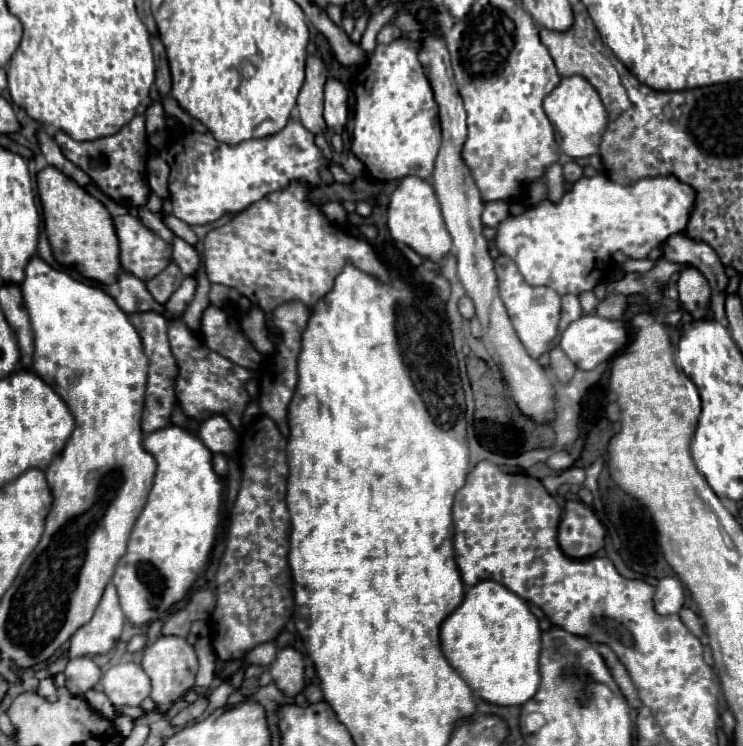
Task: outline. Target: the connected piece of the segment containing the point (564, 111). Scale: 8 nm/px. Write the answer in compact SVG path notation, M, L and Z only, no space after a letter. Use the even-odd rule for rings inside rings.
M581 75L561 79L561 83L543 99L543 109L555 127L555 139L559 149L569 157L589 157L599 151L601 135L607 127L607 111L601 103L595 87Z

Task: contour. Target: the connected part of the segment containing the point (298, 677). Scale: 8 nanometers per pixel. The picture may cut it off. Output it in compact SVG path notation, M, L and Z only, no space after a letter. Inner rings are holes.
M281 649L275 663L269 667L269 673L285 697L295 697L305 687L303 657L295 649Z

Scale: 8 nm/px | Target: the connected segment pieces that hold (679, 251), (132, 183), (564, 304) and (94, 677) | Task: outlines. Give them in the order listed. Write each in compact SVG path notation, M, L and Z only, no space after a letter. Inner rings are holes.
M673 233L667 237L667 241L663 241L661 251L663 257L671 263L689 265L699 269L703 275L709 275L713 289L723 289L723 283L727 283L727 277L723 277L725 269L719 263L717 253L707 243L693 241L683 233Z
M137 115L133 117L119 133L109 135L109 137L101 137L95 141L75 141L71 139L67 133L57 131L55 141L61 149L61 153L65 153L65 157L75 163L79 169L83 169L93 181L95 185L107 193L109 197L113 197L115 201L131 201L129 213L137 215L137 207L147 203L149 197L149 187L145 181L145 159L147 159L147 133L145 133L145 117Z
M563 295L561 299L561 321L559 321L559 333L563 333L563 329L567 329L569 323L577 321L583 315L581 305L577 295Z
M89 657L71 659L69 665L67 665L67 683L71 683L71 685L67 685L67 689L73 695L83 695L85 691L93 689L97 685L97 681L101 679L101 669L95 663L95 671L93 671L93 661ZM69 665L75 665L75 673L73 673L73 669L69 673Z

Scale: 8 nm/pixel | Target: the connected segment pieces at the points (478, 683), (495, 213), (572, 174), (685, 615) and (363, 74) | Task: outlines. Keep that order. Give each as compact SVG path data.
M481 581L467 589L463 603L443 621L441 625L441 647L443 655L453 669L467 681L473 693L495 705L523 705L529 701L539 687L539 651L541 651L541 629L537 617L529 605L507 587L497 581Z
M491 201L485 203L485 209L481 213L481 221L485 227L497 229L499 223L509 215L509 205L505 201Z
M567 163L563 165L563 177L567 183L575 183L577 179L583 177L583 169L577 163Z
M681 609L679 617L687 625L687 629L691 629L691 633L695 633L695 637L703 635L703 623L701 623L701 619L691 609Z
M397 39L389 45L377 45L371 53L369 61L365 63L358 76L357 87L354 87L355 108L353 111L353 137L349 143L349 151L365 165L365 171L375 181L393 181L399 177L415 175L415 177L429 177L435 165L435 153L441 146L441 129L431 85L423 75L423 69L417 61L417 43Z

